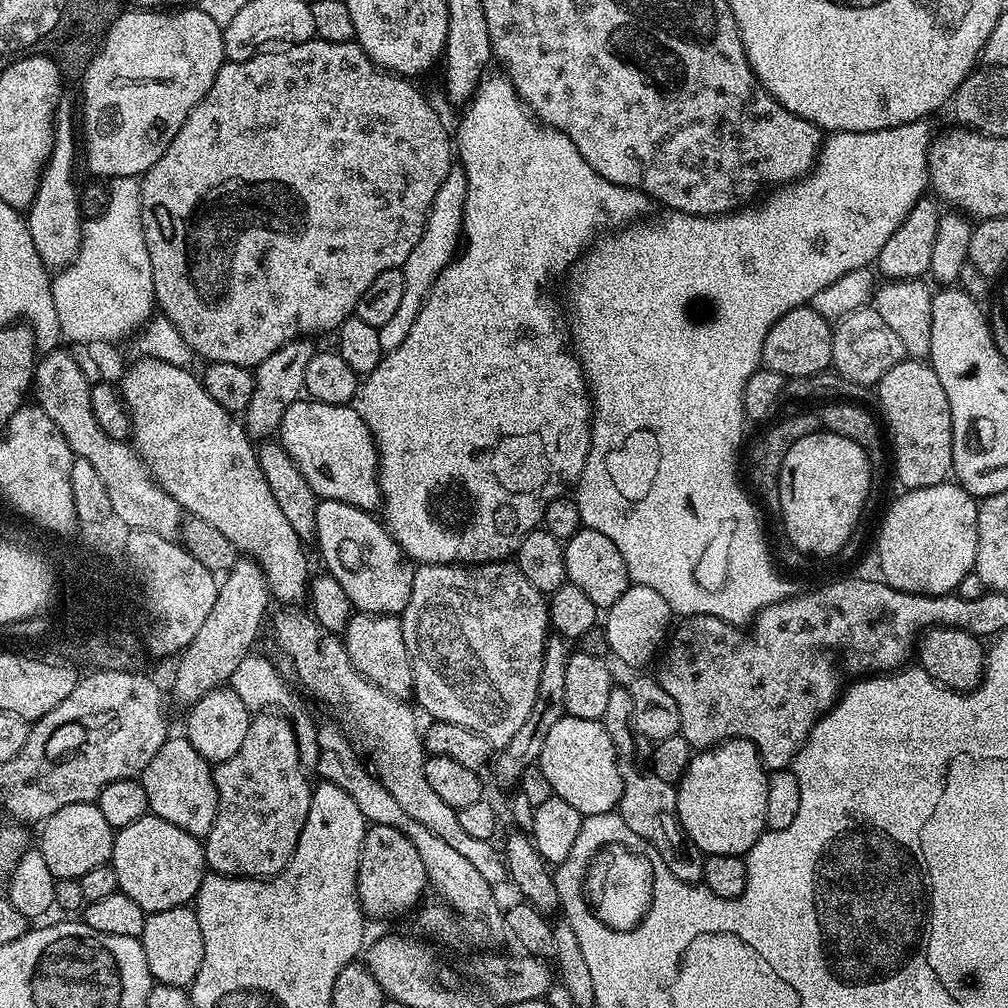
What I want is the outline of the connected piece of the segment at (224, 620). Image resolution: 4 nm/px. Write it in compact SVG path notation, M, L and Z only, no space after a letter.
M251 558L237 559L236 565L223 577L219 585L214 610L202 622L198 634L189 642L179 657L176 677L172 680L172 696L183 706L199 702L208 692L227 685L238 669L238 664L257 646L256 635L264 620L264 611L270 605L268 580L260 565Z

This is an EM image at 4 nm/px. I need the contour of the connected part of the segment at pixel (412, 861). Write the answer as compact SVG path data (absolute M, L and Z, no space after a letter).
M374 824L365 831L356 883L356 893L365 917L377 916L380 920L388 920L403 912L411 913L425 899L424 888L428 887L426 866L422 866L422 858L418 858L414 842L410 842L402 830L396 830L394 826Z

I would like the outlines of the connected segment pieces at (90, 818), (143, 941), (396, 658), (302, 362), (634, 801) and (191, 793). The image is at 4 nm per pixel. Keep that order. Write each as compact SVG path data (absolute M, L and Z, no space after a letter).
M99 803L62 806L58 814L43 821L40 830L38 850L42 858L46 858L50 874L54 874L57 880L62 878L79 880L82 874L94 870L94 866L102 866L111 861L114 829L110 826L110 822L106 822L106 818L102 818Z
M191 907L151 913L138 939L146 954L146 966L150 966L150 974L156 984L183 989L191 985L204 957L202 930L198 927L198 918Z
M356 612L348 619L342 641L358 674L380 687L386 694L399 698L413 695L412 663L406 650L406 638L399 615L375 616L373 612Z
M308 338L291 340L286 346L274 350L270 358L266 358L254 369L256 385L254 394L250 397L250 406L242 414L245 432L256 442L264 442L275 437L280 430L282 414L296 400L301 399L304 392L306 366L310 366L310 358L318 350L317 345Z
M613 687L610 694L610 703L606 706L606 714L602 723L606 726L606 734L610 734L610 742L614 742L616 747L616 761L620 767L620 773L624 775L624 785L622 786L622 798L618 805L618 814L650 846L658 850L662 862L683 884L699 885L704 878L704 858L705 853L700 851L698 846L694 846L692 841L687 839L684 828L680 825L680 819L676 813L676 790L673 785L656 779L651 774L643 776L640 768L636 765L636 744L632 741L634 729L632 727L632 715L634 706L630 702L630 694L627 687Z
M183 735L175 736L165 740L138 779L146 790L151 815L174 822L174 826L178 826L178 830L186 830L186 834L203 838L210 834L218 810L218 794L212 777L214 768Z

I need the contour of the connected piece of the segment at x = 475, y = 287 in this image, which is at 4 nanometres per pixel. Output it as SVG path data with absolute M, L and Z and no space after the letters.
M497 74L497 76L485 75L484 79L476 87L476 92L473 94L472 99L468 101L461 112L464 113L460 116L460 125L457 126L456 132L454 128L454 148L458 153L459 167L463 168L466 174L464 227L462 229L464 249L453 258L452 264L439 269L436 281L432 283L432 288L424 298L424 305L421 306L414 318L414 326L410 326L410 334L406 334L406 338L402 341L402 346L385 351L382 362L378 362L378 366L369 376L363 377L362 387L358 392L358 411L363 416L366 426L372 431L372 436L376 440L376 452L380 455L380 494L382 497L382 513L384 512L384 516L382 515L383 523L386 525L388 533L398 542L398 546L408 555L408 559L420 564L495 564L507 561L515 553L516 547L522 542L522 538L526 538L526 534L530 534L535 528L541 527L546 514L546 506L550 506L550 502L554 502L554 498L565 495L579 480L582 470L586 466L588 447L592 437L592 398L588 394L588 381L584 379L584 372L576 361L575 355L570 351L570 340L565 332L565 321L561 319L561 309L560 312L556 309L555 302L544 293L544 287L547 286L548 279L551 276L558 275L565 267L566 270L597 239L598 231L596 232L596 228L604 228L600 230L619 229L621 226L643 217L640 215L650 207L650 201L646 194L642 194L638 190L623 188L606 178L602 178L602 174L594 171L590 166L590 162L586 162L586 158L582 158L582 154L578 154L578 146L574 146L574 142L570 142L570 138L566 138L566 134L555 132L552 128L541 124L524 107L524 101L520 99L520 95L514 90L514 86L508 81L507 76L503 74Z

